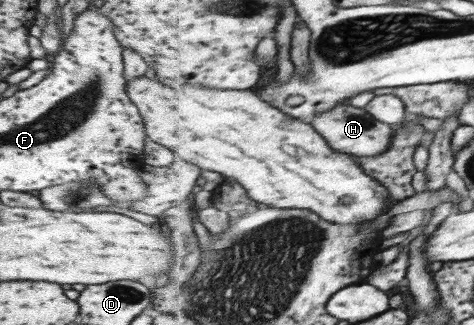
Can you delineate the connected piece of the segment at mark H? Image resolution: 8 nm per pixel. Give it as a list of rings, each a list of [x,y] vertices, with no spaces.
[[[342,102],[336,105],[336,109],[330,109],[326,113],[320,113],[312,119],[312,125],[326,137],[332,149],[340,153],[348,153],[354,157],[378,157],[386,151],[395,136],[395,129],[390,124],[374,117],[366,108],[358,109],[358,106]]]

